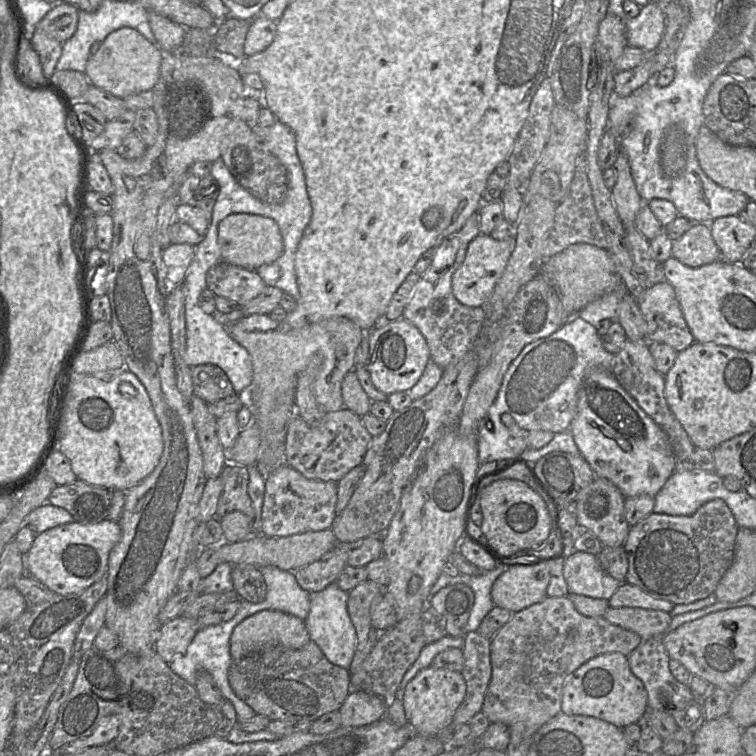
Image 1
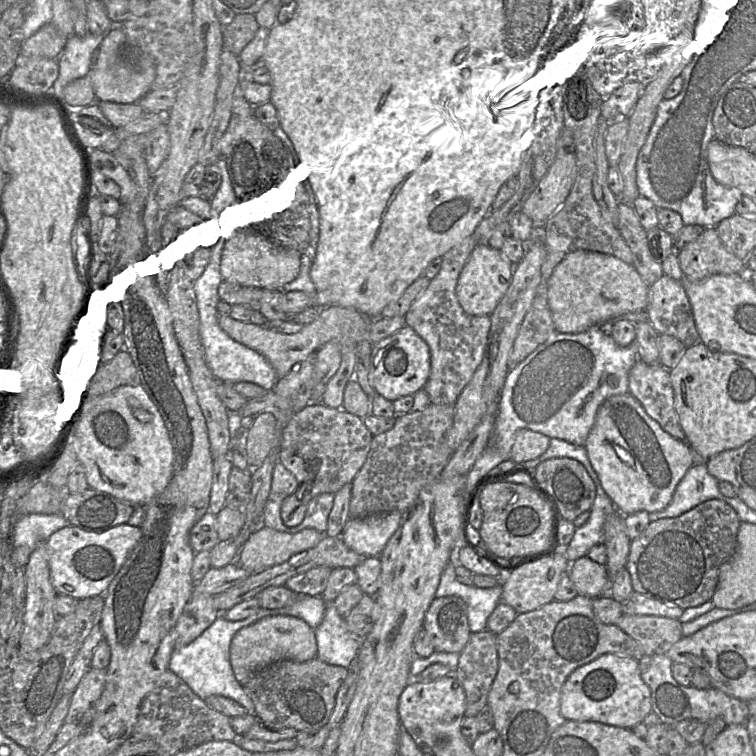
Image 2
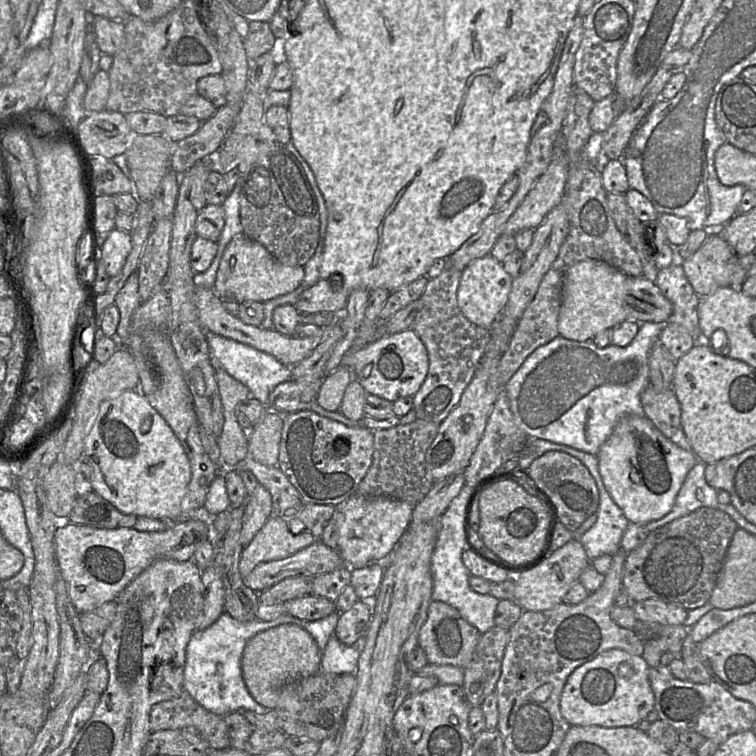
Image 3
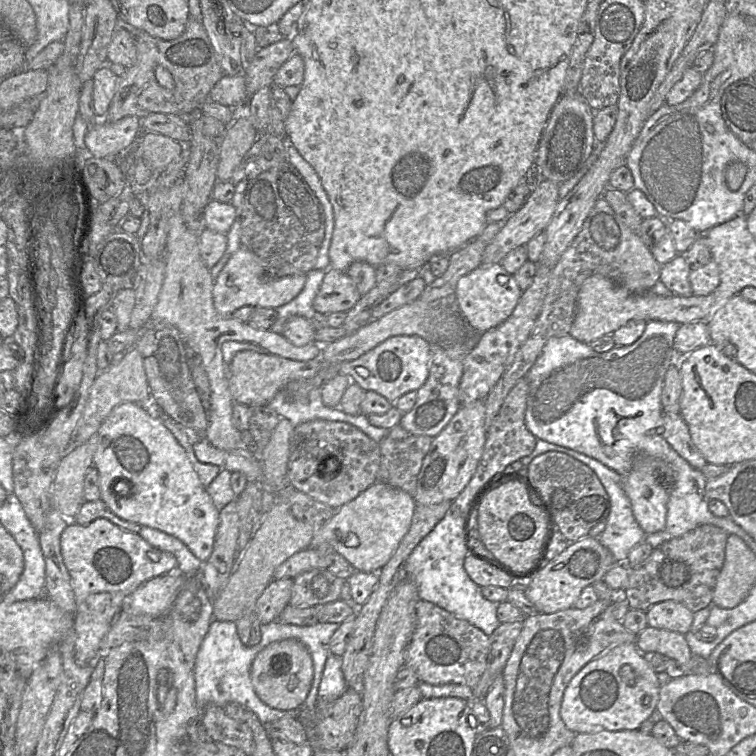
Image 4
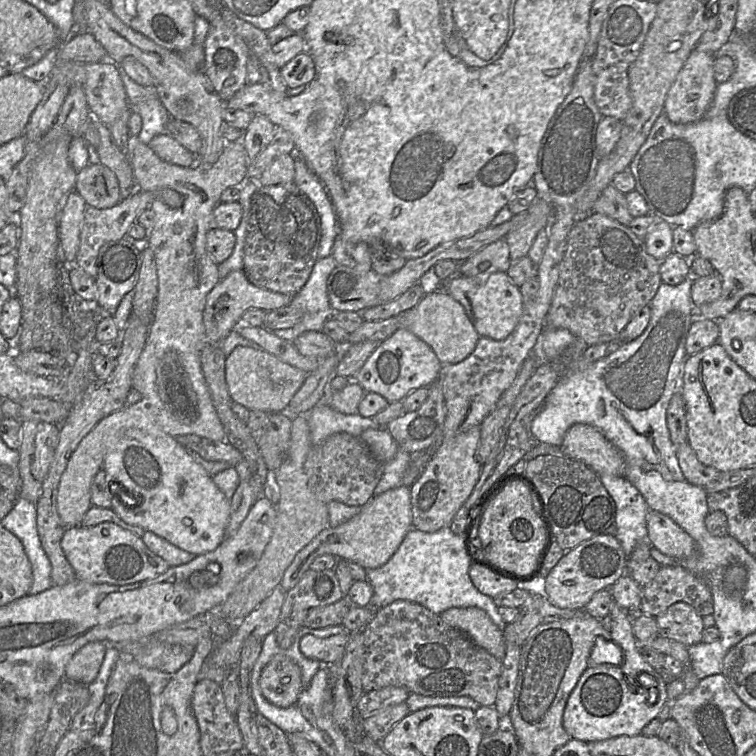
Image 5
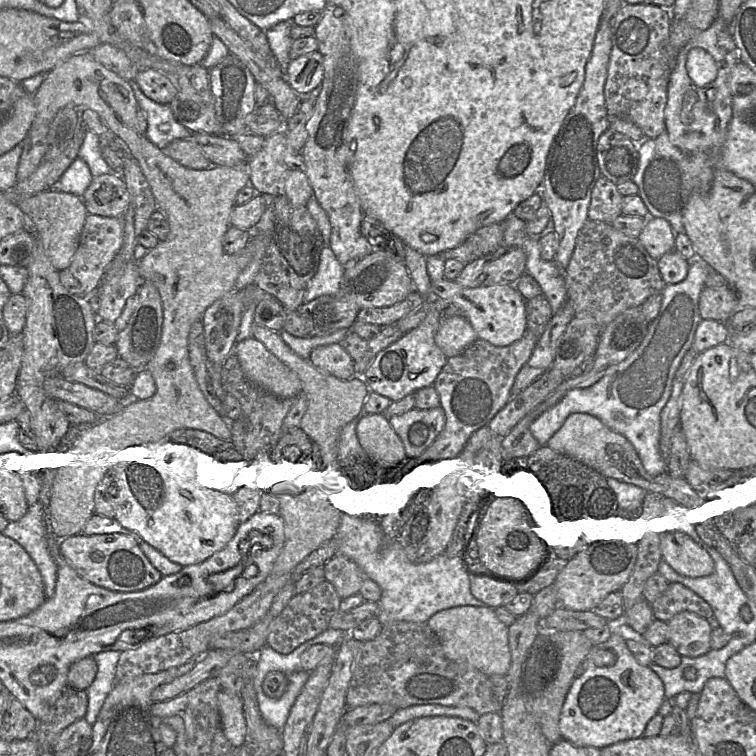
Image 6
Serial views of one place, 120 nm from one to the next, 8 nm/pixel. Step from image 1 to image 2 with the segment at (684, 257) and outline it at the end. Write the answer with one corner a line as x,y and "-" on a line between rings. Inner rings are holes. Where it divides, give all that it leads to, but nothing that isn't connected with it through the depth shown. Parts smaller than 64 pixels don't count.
715,227
705,228
692,242
676,251
680,268
691,281
701,281
712,275
746,275
745,261
736,257
721,242

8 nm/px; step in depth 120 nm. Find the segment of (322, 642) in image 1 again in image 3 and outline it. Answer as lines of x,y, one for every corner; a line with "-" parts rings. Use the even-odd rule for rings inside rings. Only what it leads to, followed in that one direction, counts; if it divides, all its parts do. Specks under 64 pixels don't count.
333,634
321,653
320,671
333,674
354,674
359,655
357,647
343,644
336,634

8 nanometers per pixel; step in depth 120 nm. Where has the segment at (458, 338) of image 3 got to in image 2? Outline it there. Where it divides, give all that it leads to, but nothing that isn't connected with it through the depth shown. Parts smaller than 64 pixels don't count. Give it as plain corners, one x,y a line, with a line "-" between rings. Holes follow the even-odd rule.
472,235
464,238
442,256
438,273
430,279
425,292
404,315
410,326
427,343
430,350
430,372
424,390
436,405
454,405
462,389
481,362
490,330
490,316
467,314
456,297
459,274
476,245

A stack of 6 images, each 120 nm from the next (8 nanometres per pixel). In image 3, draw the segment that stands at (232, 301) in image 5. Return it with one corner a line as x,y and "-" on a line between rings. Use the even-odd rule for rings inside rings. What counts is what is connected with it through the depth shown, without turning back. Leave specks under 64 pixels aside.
243,233
235,235
221,257
213,290
221,299
266,302
294,291
304,278
302,266
289,266
278,262
259,242

